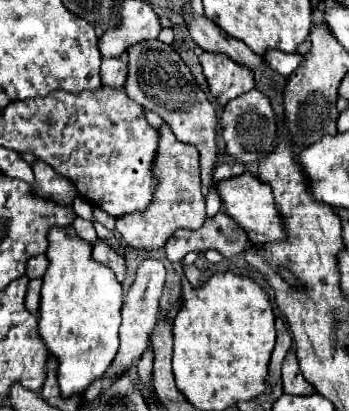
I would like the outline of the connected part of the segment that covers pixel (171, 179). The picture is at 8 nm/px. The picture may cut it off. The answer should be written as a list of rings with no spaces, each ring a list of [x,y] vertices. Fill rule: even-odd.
[[[167,124],[159,130],[155,180],[157,180],[155,200],[145,212],[117,218],[117,232],[131,248],[143,248],[143,250],[163,248],[167,238],[175,230],[179,228],[199,230],[205,222],[205,198],[201,194],[201,178],[199,178],[199,152],[195,146],[179,142]]]

